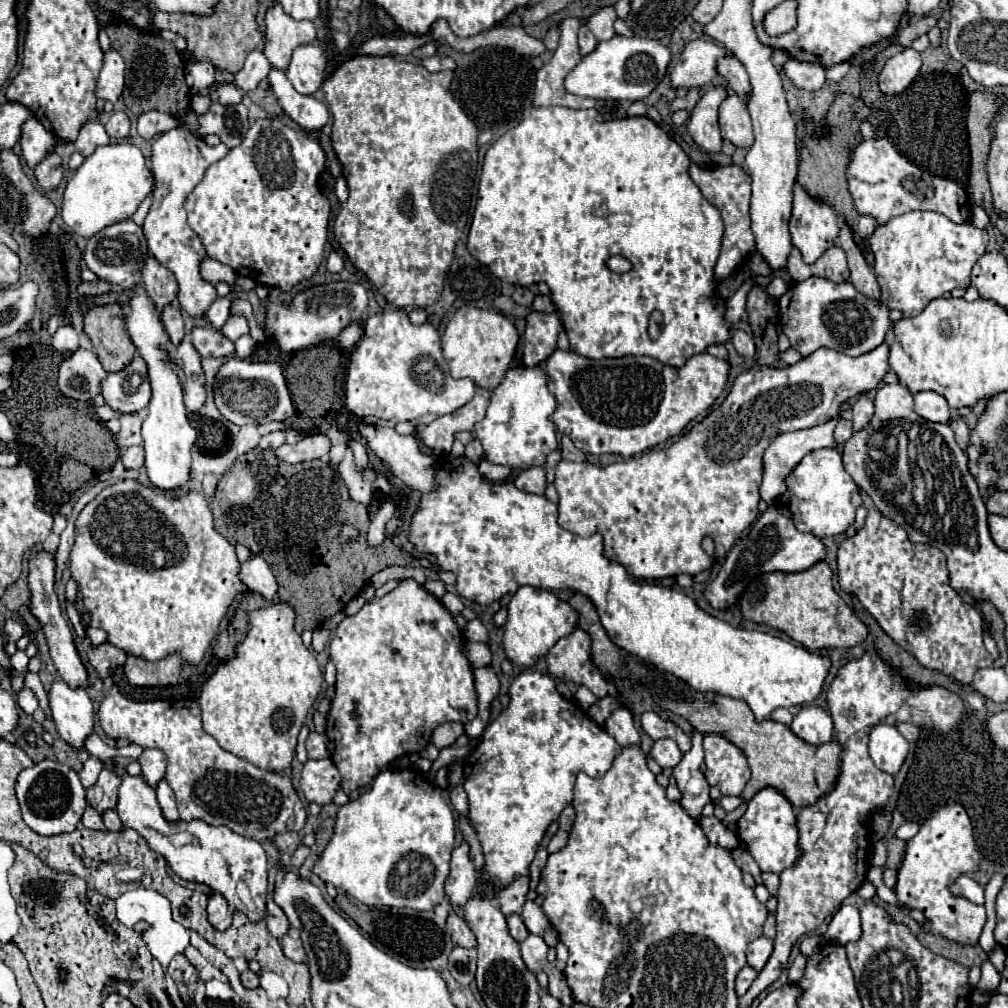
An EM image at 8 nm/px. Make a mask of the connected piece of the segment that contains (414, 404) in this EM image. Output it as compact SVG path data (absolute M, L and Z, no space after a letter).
M390 309L366 319L346 377L346 407L364 423L412 421L418 427L428 425L466 405L474 391L476 385L470 379L450 377L448 363L442 357L440 333L434 325L414 325L404 309Z

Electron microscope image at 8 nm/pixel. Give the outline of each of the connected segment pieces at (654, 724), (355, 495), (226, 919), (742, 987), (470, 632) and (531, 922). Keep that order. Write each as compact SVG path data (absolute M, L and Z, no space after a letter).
M644 713L640 717L640 723L642 723L642 729L652 737L652 739L662 739L662 737L670 737L678 743L678 747L682 751L688 751L690 749L690 739L682 733L682 729L678 729L674 723L670 721L662 721L656 713Z
M346 451L344 461L338 465L338 473L340 473L340 477L342 477L344 485L348 487L348 493L354 501L368 505L374 499L372 497L374 495L372 483L376 479L376 471L372 467L366 467L366 469L358 471L356 465L354 465L352 451Z
M214 893L208 901L208 921L218 931L226 931L232 925L232 909L220 893Z
M746 965L746 967L742 967L742 971L738 973L738 977L736 977L736 993L742 997L748 989L750 989L750 985L752 985L752 981L758 977L758 973L750 967L750 965Z
M478 619L468 621L464 633L466 633L466 637L468 637L470 641L482 641L482 643L488 643L488 631L484 629L484 625L482 625Z
M526 901L524 909L522 909L522 919L524 919L524 925L528 927L528 931L534 935L544 937L546 931L552 927L550 919L546 917L546 913L542 911L542 907L536 901Z

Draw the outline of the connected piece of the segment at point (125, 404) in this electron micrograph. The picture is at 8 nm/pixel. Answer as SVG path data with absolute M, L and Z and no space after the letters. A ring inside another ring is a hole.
M136 355L136 359L122 371L118 373L108 373L106 379L102 381L102 397L106 399L106 405L112 407L116 413L122 415L130 415L130 413L138 413L142 409L146 409L148 401L150 401L150 381L148 381L148 373L146 373L146 363L140 355ZM132 377L138 377L138 381L132 381Z

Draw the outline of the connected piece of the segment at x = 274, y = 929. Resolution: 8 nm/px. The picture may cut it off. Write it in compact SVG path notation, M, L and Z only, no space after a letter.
M268 899L266 903L266 925L274 939L280 939L290 929L286 913L274 903L274 899Z

